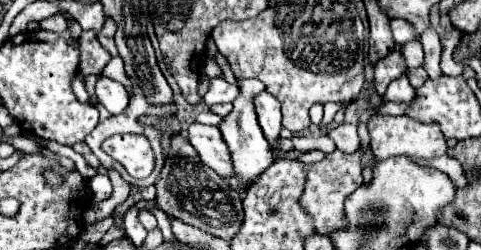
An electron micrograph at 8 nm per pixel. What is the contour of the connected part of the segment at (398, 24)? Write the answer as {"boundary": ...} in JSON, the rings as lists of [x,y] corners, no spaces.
{"boundary":[[[394,18],[390,24],[392,24],[392,34],[394,34],[396,46],[402,46],[402,44],[406,44],[406,42],[416,38],[416,30],[412,28],[412,24],[408,24],[408,20]]]}

